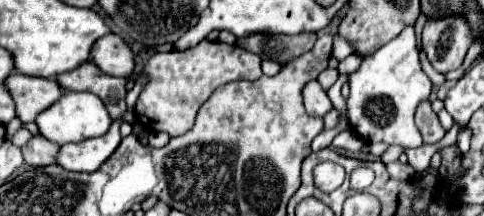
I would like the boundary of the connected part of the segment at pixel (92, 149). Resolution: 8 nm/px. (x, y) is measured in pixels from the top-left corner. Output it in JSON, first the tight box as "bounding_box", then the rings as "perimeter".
{"bounding_box":[55,119,125,173],"perimeter":[[[115,119],[111,129],[97,139],[85,139],[81,143],[69,143],[61,147],[55,163],[65,167],[67,171],[87,171],[87,173],[97,171],[119,147],[121,143],[119,127],[123,125],[123,121],[125,119]]]}

